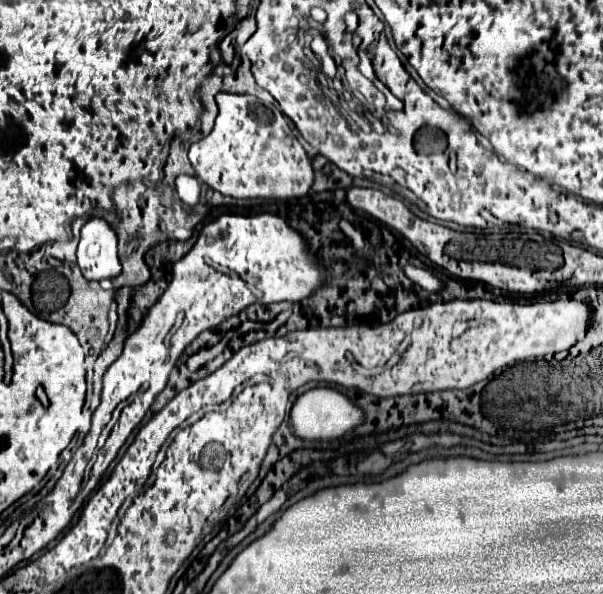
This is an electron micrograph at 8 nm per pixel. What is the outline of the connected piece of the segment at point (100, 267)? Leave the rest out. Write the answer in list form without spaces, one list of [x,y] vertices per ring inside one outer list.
[[[93,216],[81,228],[77,264],[87,280],[105,280],[121,274],[117,260],[117,232],[107,220]]]

